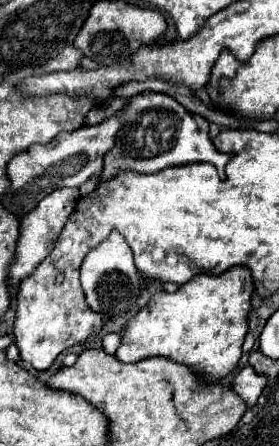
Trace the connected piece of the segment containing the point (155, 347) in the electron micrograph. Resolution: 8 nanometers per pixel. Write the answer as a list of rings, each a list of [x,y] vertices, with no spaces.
[[[243,266],[229,268],[219,276],[201,274],[181,284],[177,292],[157,292],[149,304],[131,318],[115,352],[119,362],[163,356],[201,374],[205,382],[227,378],[241,360],[241,346],[247,334],[247,312],[251,310],[253,282]]]

